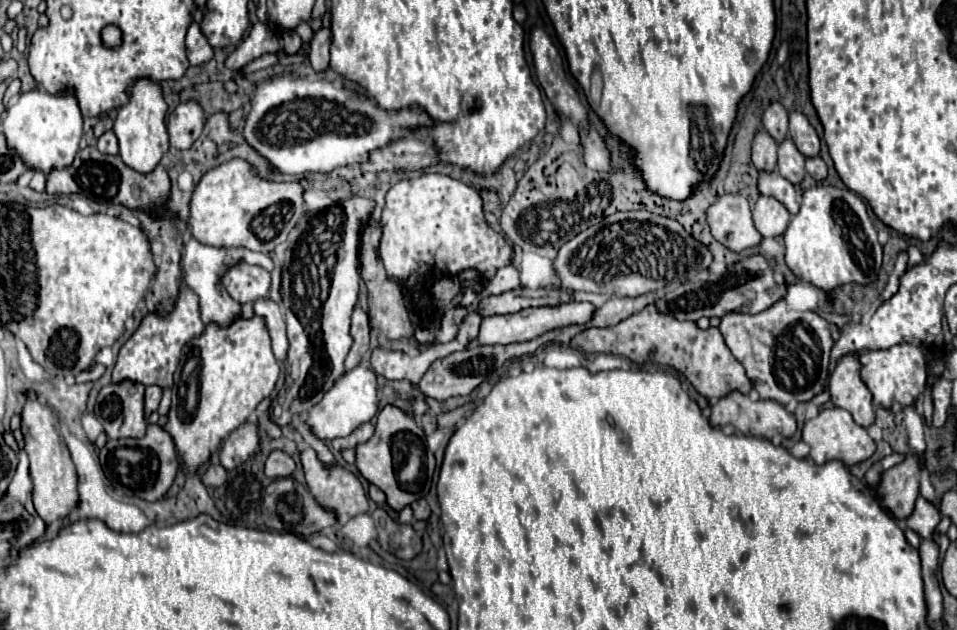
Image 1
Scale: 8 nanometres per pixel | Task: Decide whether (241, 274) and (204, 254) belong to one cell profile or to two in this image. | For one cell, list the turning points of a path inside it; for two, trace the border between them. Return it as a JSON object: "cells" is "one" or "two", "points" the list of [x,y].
{"cells":"two","points":[[226,288],[221,278],[231,268],[243,262],[248,263],[248,265],[259,266]]}

